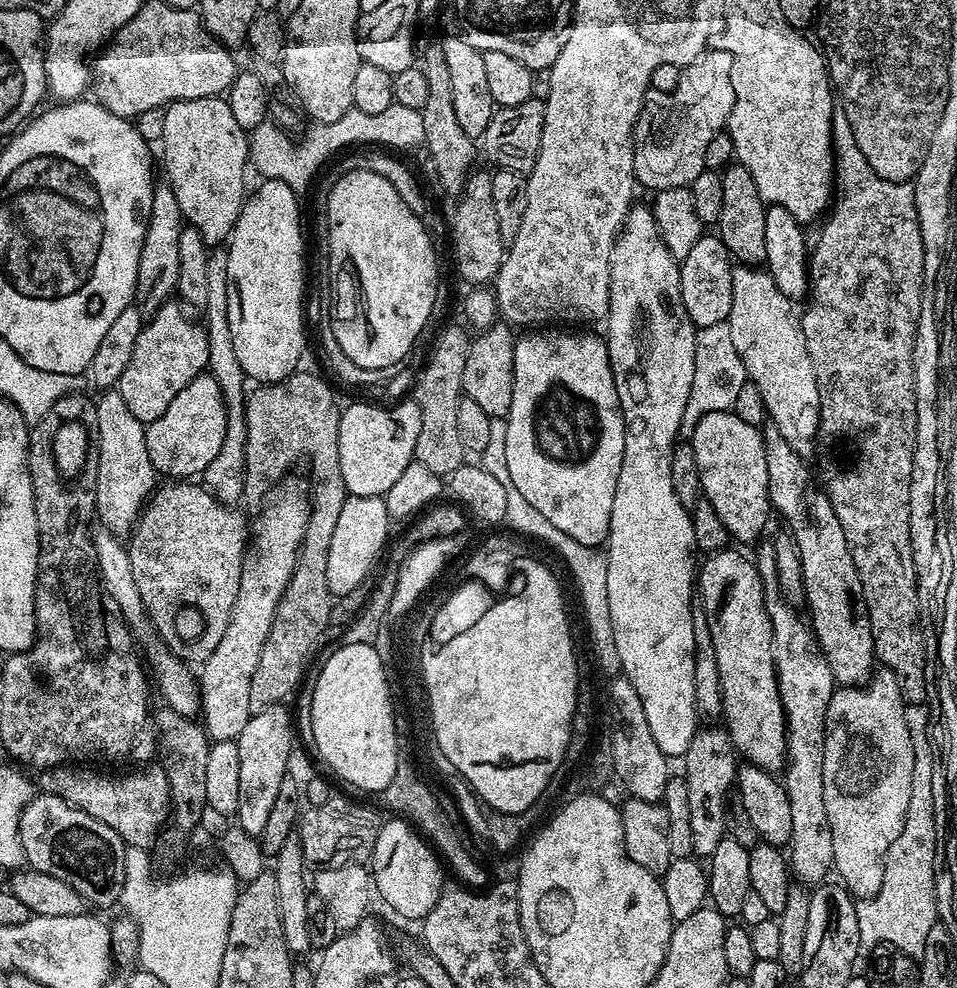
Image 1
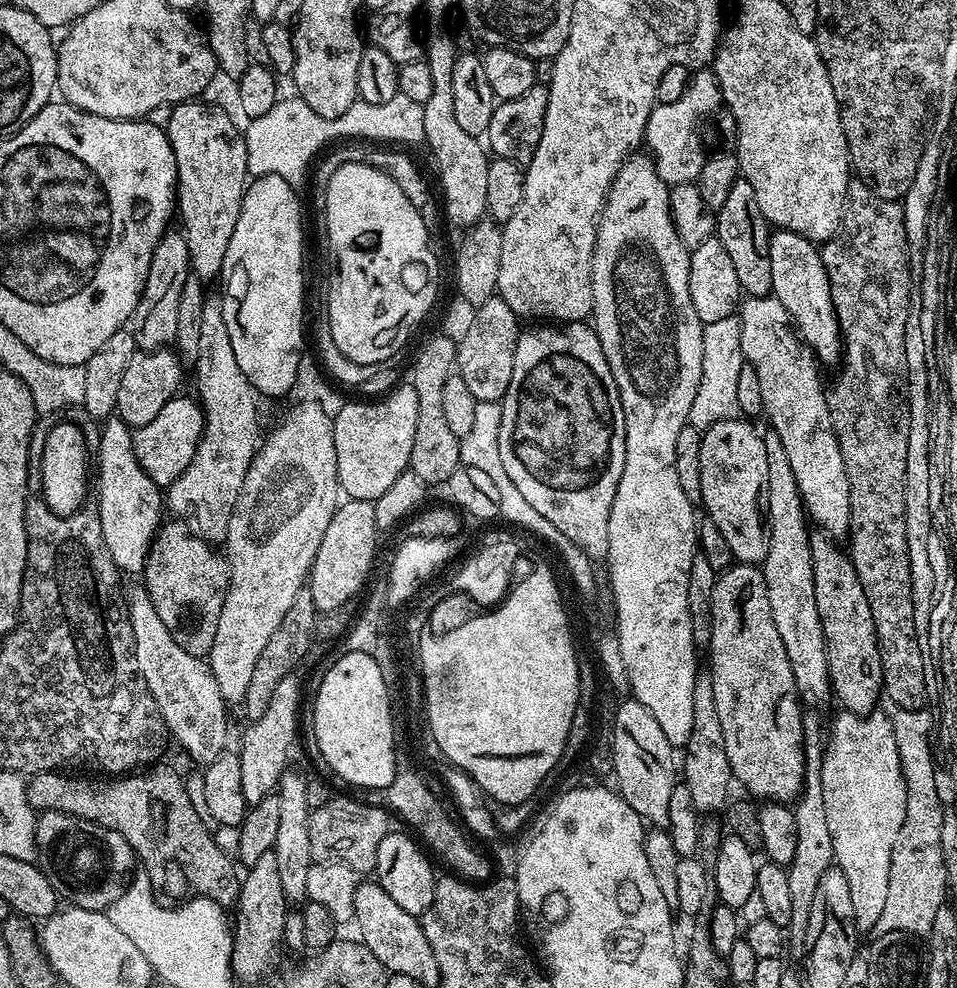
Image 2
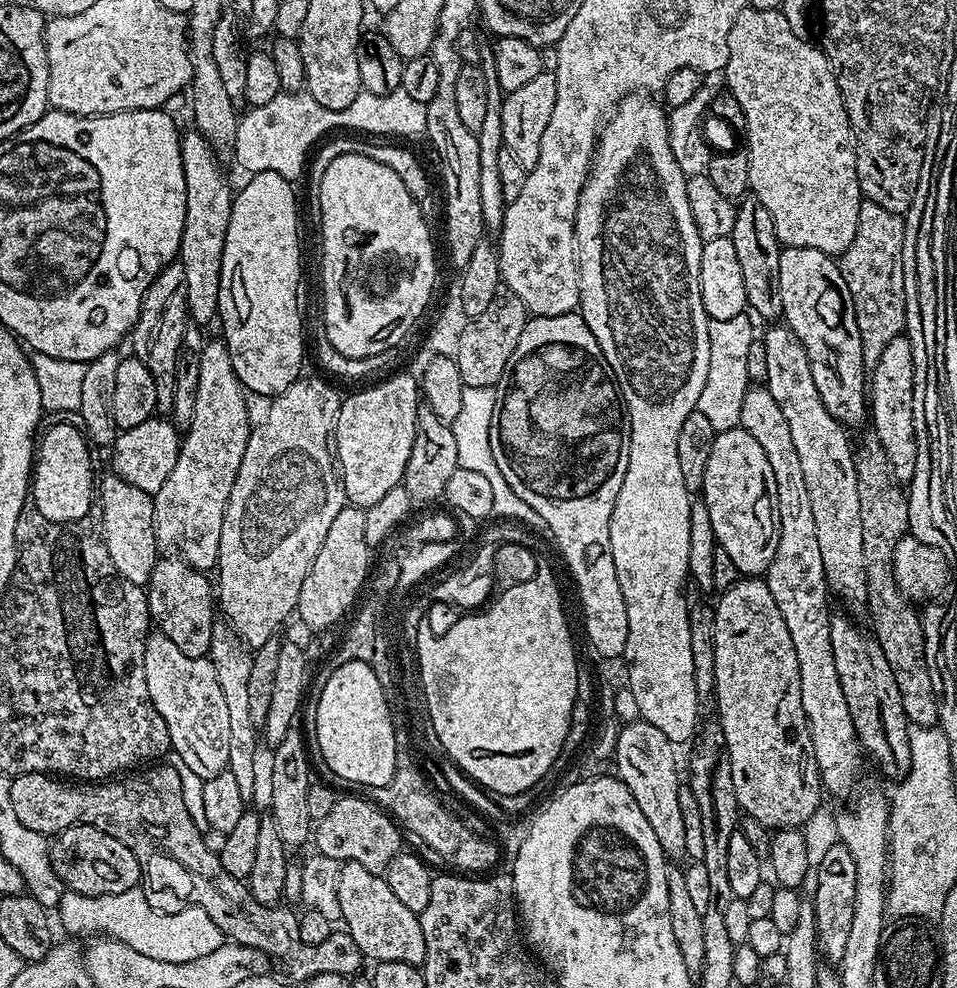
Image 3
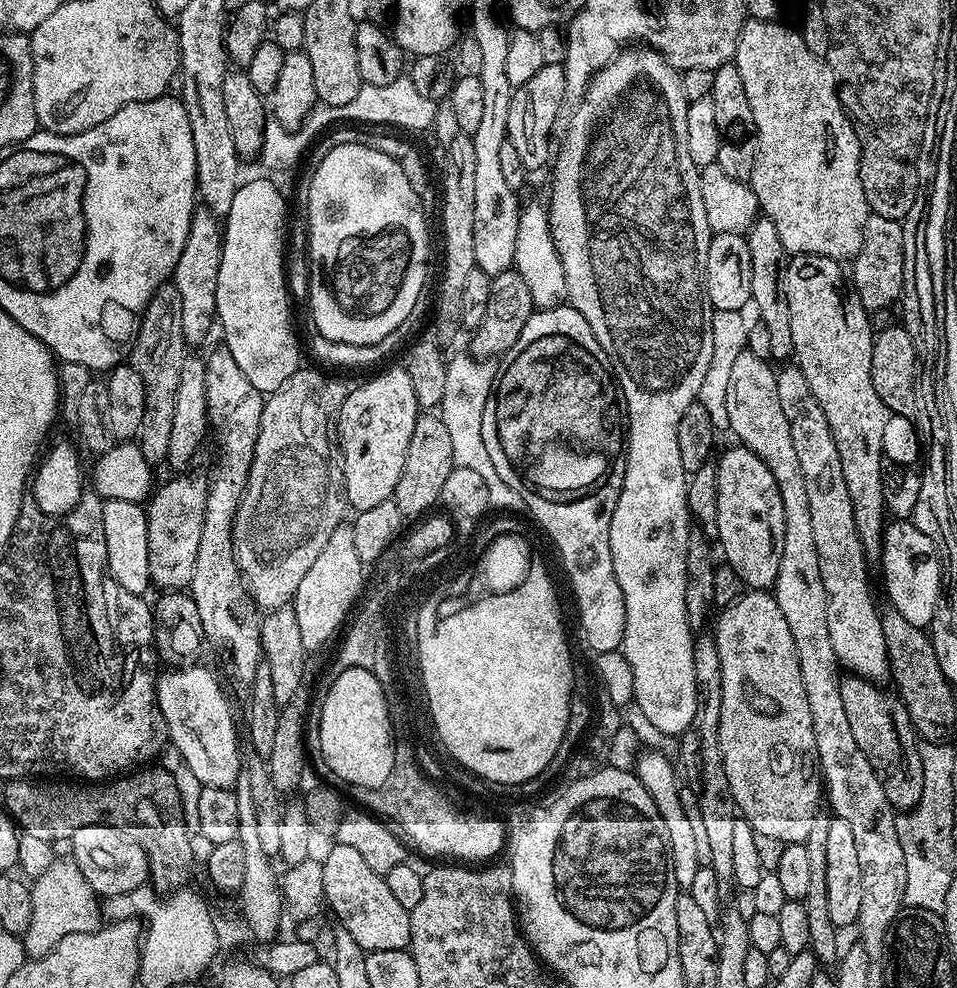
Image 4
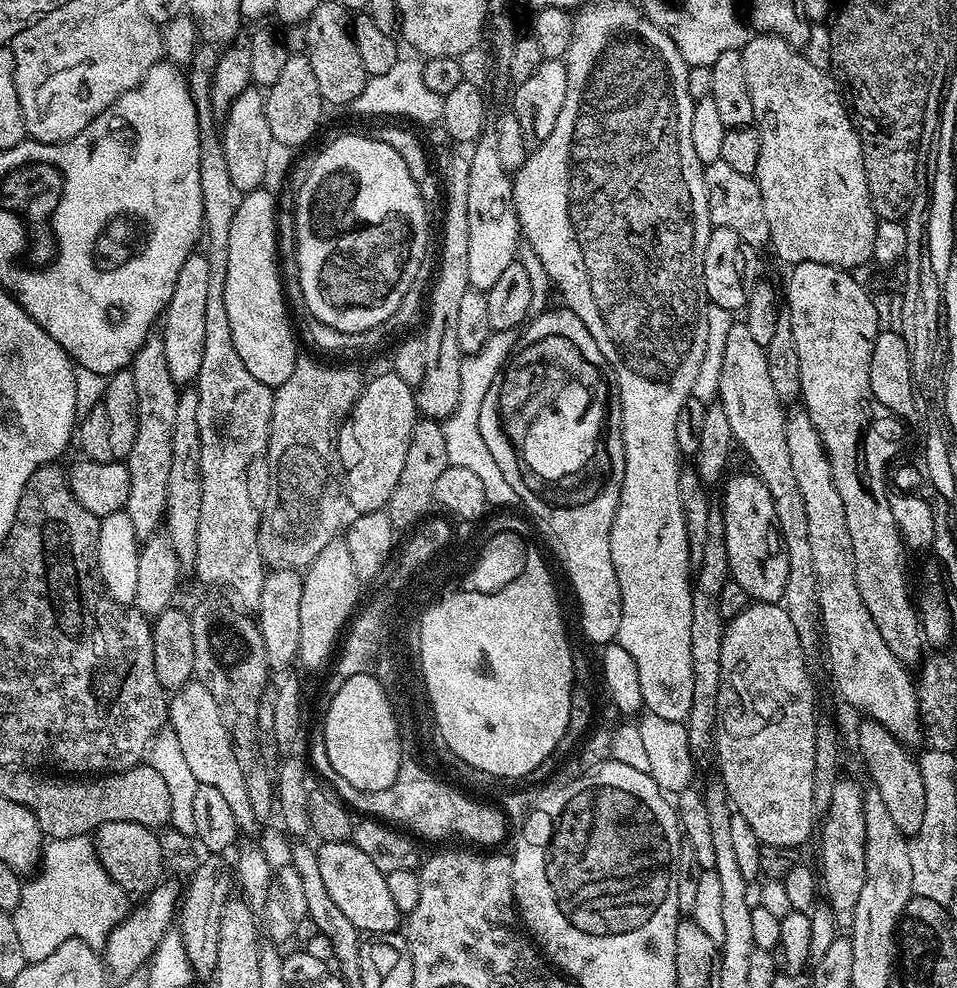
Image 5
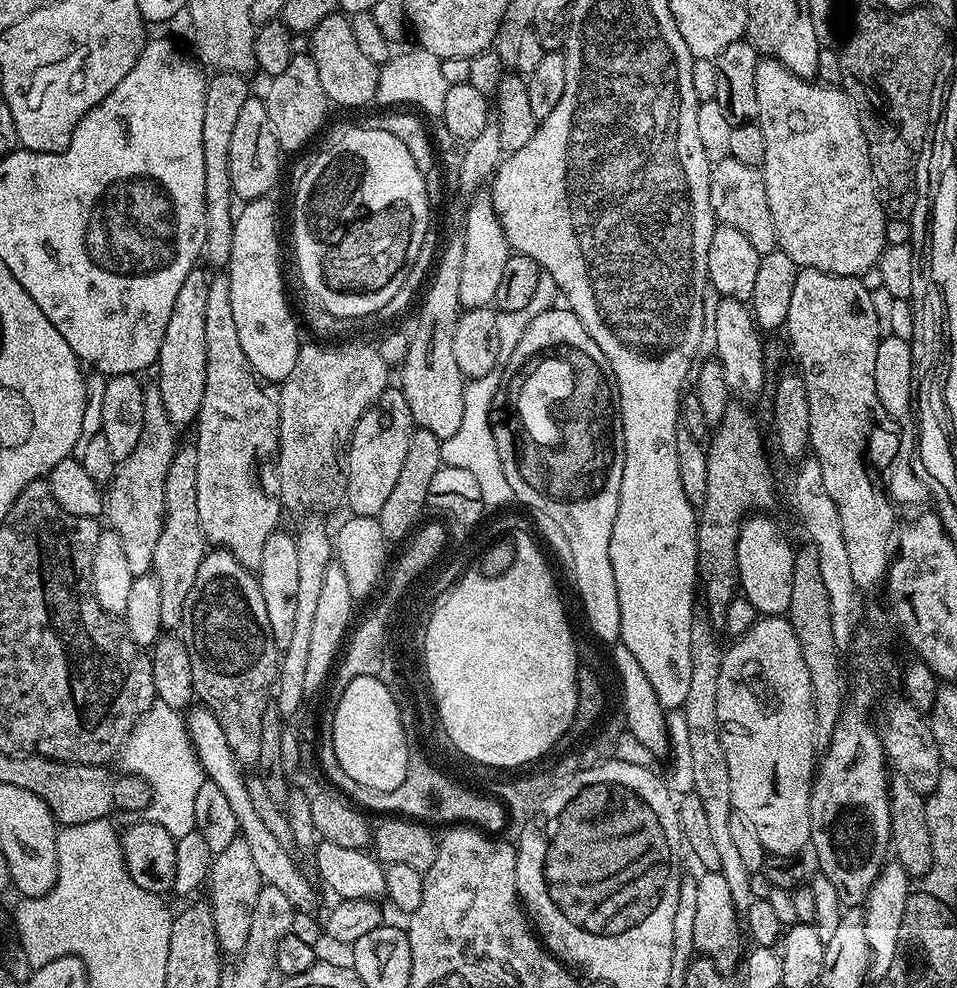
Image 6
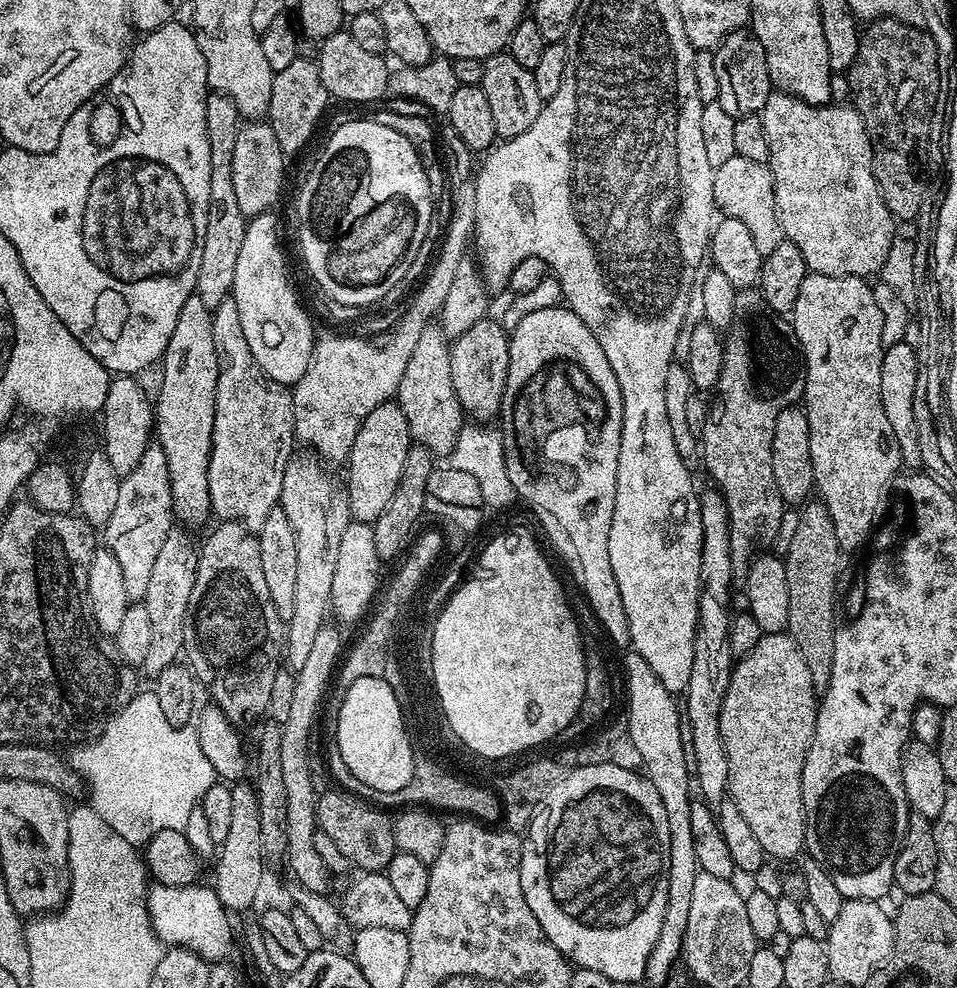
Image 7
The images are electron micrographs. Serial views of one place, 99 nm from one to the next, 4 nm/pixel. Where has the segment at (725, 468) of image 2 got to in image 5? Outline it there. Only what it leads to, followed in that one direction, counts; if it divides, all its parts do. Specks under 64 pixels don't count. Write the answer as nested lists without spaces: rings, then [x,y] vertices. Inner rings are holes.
[[[751,471],[740,472],[737,476],[729,475],[724,488],[724,541],[726,542],[726,558],[728,559],[728,575],[731,580],[738,582],[742,590],[746,590],[749,601],[757,604],[781,603],[786,594],[786,574],[790,574],[790,562],[784,549],[780,532],[776,528],[774,514],[774,498],[770,498],[770,490],[760,481],[759,476]]]

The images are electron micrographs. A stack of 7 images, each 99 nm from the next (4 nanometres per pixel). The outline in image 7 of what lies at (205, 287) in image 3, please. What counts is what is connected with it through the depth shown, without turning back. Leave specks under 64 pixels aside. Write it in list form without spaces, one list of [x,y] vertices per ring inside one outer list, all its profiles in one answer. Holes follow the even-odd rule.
[[[193,294],[182,302],[174,334],[162,357],[164,373],[160,376],[160,393],[154,396],[154,436],[166,450],[170,474],[172,511],[181,525],[200,524],[209,519],[210,450],[214,428],[214,398],[218,390],[218,354],[214,351],[212,309]]]

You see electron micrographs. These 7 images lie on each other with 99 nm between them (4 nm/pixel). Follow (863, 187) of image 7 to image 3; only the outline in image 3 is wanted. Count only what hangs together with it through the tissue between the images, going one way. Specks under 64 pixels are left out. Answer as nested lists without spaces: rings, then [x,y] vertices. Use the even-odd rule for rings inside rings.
[[[746,7],[740,11],[738,18],[734,18],[734,26],[730,26],[730,54],[728,55],[728,61],[724,67],[722,73],[722,79],[728,83],[727,91],[738,102],[738,106],[742,106],[742,114],[746,114],[746,122],[748,123],[746,129],[746,137],[748,136],[748,145],[746,145],[746,151],[748,154],[748,161],[750,162],[750,182],[748,183],[751,195],[758,198],[758,202],[762,202],[762,206],[766,206],[766,210],[770,210],[770,218],[774,218],[774,230],[776,231],[776,237],[780,239],[781,245],[785,248],[809,248],[810,250],[822,250],[827,256],[836,258],[843,254],[849,246],[854,242],[854,234],[858,230],[858,214],[862,207],[862,193],[860,191],[860,183],[858,182],[858,170],[856,169],[856,145],[852,139],[852,127],[848,121],[848,115],[844,109],[844,99],[840,93],[840,87],[836,81],[836,76],[832,72],[832,67],[828,64],[827,58],[824,57],[823,47],[812,45],[811,39],[803,40],[798,38],[798,34],[794,34],[794,30],[790,30],[790,22],[786,22],[783,12],[774,8],[754,8]]]

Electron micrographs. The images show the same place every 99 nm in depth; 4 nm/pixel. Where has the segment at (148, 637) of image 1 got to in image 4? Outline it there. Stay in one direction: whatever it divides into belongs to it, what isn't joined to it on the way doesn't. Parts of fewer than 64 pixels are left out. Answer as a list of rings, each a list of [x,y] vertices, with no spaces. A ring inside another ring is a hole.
[[[172,666],[167,670],[161,671],[156,682],[156,701],[162,710],[162,718],[168,727],[168,739],[171,747],[178,750],[178,754],[182,754],[182,758],[186,762],[186,766],[190,766],[190,771],[194,774],[194,778],[198,778],[198,782],[205,788],[210,786],[218,786],[219,788],[235,789],[236,779],[242,775],[242,756],[240,760],[240,744],[236,741],[236,720],[232,717],[232,708],[228,705],[228,696],[224,693],[222,685],[216,681],[216,676],[212,672],[207,672],[204,668],[196,668],[197,666]]]

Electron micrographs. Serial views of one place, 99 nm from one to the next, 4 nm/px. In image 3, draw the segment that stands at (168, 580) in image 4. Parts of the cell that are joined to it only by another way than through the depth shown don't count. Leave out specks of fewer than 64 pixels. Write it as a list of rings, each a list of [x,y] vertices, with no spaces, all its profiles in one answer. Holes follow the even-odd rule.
[[[209,339],[198,366],[198,394],[194,398],[194,418],[180,441],[178,462],[162,490],[154,493],[154,534],[157,545],[175,550],[197,572],[216,568],[222,522],[238,474],[250,431],[246,389],[234,370],[234,362],[223,339]]]

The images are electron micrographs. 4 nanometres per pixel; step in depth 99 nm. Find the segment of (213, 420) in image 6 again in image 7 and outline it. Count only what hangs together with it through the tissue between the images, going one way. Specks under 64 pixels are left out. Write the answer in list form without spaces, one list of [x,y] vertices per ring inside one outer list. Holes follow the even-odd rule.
[[[230,295],[217,308],[212,309],[214,351],[218,354],[218,390],[214,398],[214,428],[208,481],[210,482],[211,515],[221,521],[235,520],[249,530],[258,530],[266,522],[266,514],[278,507],[282,494],[282,474],[290,459],[288,443],[294,440],[294,410],[292,393],[285,385],[274,382],[254,362],[250,346],[246,346],[246,333],[238,322],[238,302]]]

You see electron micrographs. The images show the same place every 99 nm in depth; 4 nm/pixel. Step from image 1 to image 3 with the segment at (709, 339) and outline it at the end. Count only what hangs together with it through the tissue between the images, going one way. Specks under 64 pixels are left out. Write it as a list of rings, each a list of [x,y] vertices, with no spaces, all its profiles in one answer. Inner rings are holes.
[[[745,314],[734,318],[709,320],[708,333],[710,334],[710,367],[706,369],[706,386],[702,386],[702,394],[698,394],[696,411],[710,421],[716,432],[725,432],[740,427],[742,410],[740,403],[744,401],[744,393],[750,387],[746,372],[746,357],[754,333],[752,333],[751,315]]]

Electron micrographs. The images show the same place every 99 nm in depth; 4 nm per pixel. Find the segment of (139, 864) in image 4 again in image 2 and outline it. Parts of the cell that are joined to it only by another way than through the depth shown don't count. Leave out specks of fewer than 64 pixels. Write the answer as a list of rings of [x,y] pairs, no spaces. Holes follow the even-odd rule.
[[[40,812],[36,816],[36,851],[38,866],[48,876],[57,897],[64,899],[65,896],[69,905],[95,912],[107,910],[124,896],[134,872],[134,853],[122,834],[112,828],[104,828],[101,824],[92,824],[89,820],[67,816],[64,812]]]

